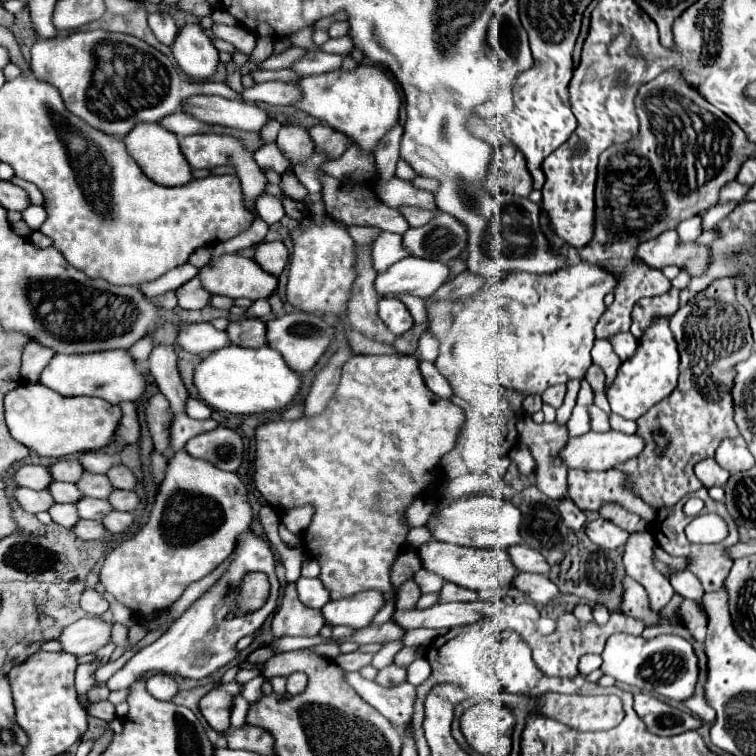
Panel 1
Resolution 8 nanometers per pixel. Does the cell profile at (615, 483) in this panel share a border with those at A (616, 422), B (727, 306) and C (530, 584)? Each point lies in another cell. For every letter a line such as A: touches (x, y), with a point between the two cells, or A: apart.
A: apart
B: touches (633, 492)
C: apart

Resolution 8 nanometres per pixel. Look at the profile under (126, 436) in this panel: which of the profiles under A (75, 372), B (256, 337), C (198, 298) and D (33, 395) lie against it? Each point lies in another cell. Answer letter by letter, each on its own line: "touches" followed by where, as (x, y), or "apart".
A: touches (126, 400)
B: apart
C: apart
D: touches (118, 421)

